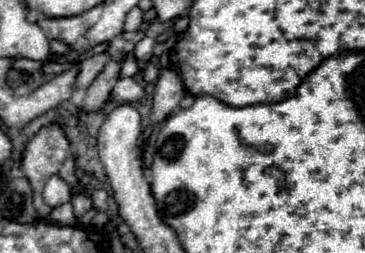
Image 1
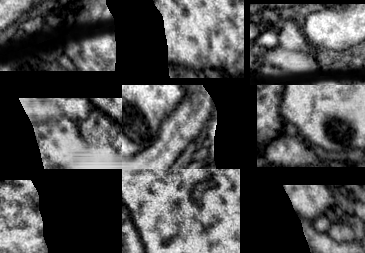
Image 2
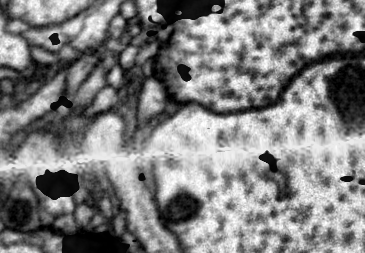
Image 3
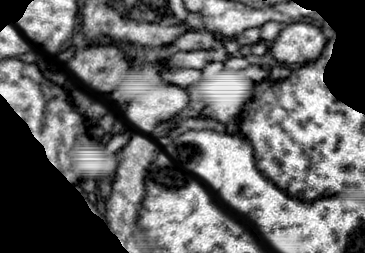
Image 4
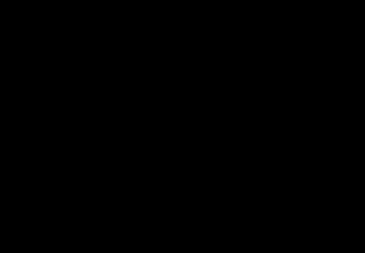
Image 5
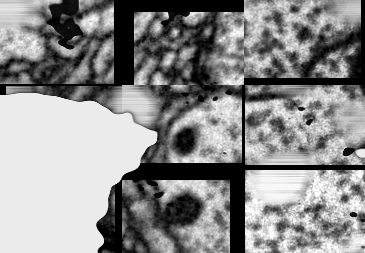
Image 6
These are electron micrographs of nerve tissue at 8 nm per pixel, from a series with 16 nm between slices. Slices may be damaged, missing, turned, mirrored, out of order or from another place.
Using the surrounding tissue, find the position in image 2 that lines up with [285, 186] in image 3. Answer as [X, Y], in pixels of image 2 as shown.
[204, 183]

